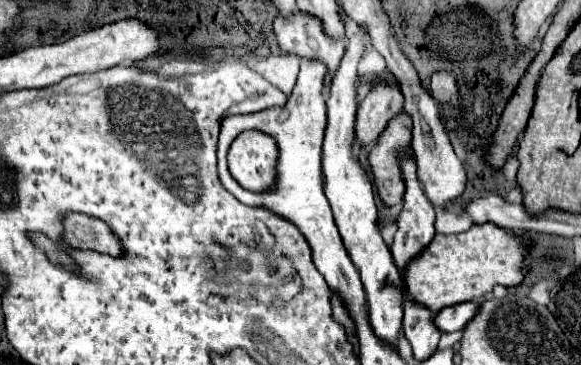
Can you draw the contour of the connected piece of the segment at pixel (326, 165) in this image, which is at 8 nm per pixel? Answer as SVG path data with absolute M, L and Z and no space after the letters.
M359 29L345 49L341 65L333 77L333 87L329 89L331 97L327 99L327 129L323 141L323 175L325 175L325 195L333 207L335 225L345 241L345 249L357 267L365 293L367 293L367 307L369 307L369 323L373 333L393 349L399 349L399 335L403 331L403 293L399 285L399 269L391 257L387 243L383 241L381 233L377 231L377 207L373 199L371 183L361 169L361 165L351 155L351 145L355 139L355 113L357 113L357 63L363 55L363 39L365 31Z

